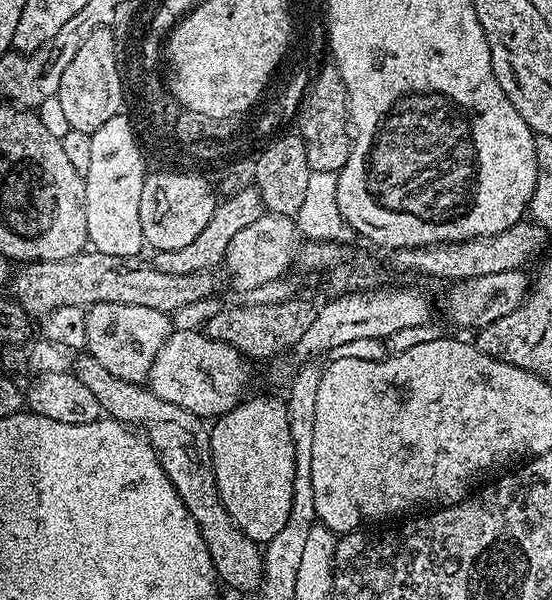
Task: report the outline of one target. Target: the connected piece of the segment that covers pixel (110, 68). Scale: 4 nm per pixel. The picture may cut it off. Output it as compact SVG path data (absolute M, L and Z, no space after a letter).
M100 26L78 48L74 60L70 60L66 72L62 72L62 84L58 84L56 99L62 104L62 113L66 115L68 128L78 132L93 134L114 116L119 105L120 90L123 88L116 80L116 74L121 70L116 66L113 53L118 49L113 27Z

